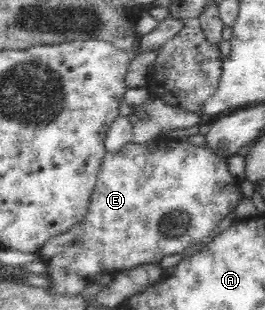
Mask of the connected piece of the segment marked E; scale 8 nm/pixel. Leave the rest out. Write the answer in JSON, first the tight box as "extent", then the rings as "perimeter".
{"extent":[36,137,241,294],"perimeter":[[[160,137],[158,140],[149,144],[135,144],[131,141],[119,150],[119,152],[111,153],[107,151],[105,157],[102,158],[101,172],[98,174],[97,184],[94,186],[94,194],[90,198],[89,209],[87,209],[85,218],[66,233],[59,234],[59,236],[47,241],[36,252],[36,260],[43,262],[47,267],[46,272],[48,273],[45,273],[45,276],[51,280],[51,283],[47,284],[47,286],[51,291],[57,291],[57,293],[82,294],[84,288],[93,283],[97,276],[103,273],[111,272],[115,274],[123,270],[129,270],[131,267],[159,263],[164,256],[182,253],[185,248],[189,248],[193,244],[201,244],[229,212],[236,210],[236,206],[241,200],[240,182],[241,177],[237,177],[237,175],[231,173],[228,169],[227,161],[223,157],[217,156],[208,146],[203,148],[202,146],[191,144],[187,140],[173,140]]]}

